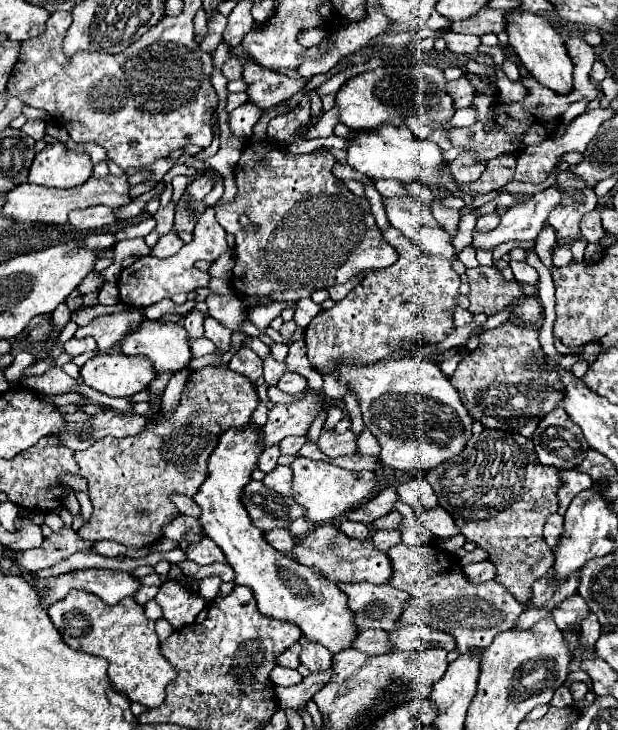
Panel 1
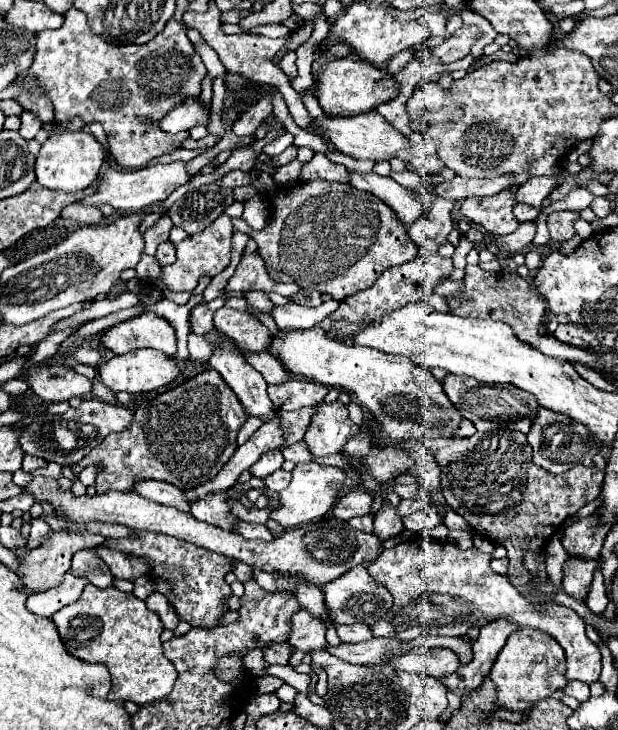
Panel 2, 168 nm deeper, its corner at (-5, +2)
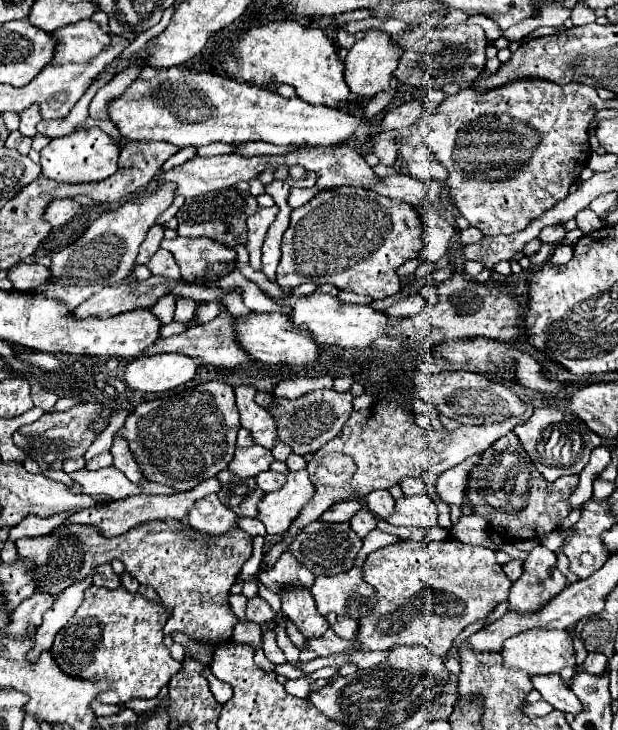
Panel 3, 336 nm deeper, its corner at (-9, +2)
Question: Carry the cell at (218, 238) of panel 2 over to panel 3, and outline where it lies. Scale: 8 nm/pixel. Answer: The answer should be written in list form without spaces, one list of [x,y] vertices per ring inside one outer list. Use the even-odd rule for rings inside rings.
[[[207,237],[163,239],[161,247],[173,253],[173,257],[177,259],[177,265],[181,267],[181,279],[185,281],[203,279],[207,269],[217,261],[233,263],[237,259],[237,253],[231,247]]]

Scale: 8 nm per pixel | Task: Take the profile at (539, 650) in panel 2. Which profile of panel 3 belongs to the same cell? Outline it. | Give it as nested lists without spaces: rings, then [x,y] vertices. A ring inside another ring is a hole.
[[[529,629],[523,631],[503,643],[503,661],[505,667],[519,667],[527,671],[529,675],[547,675],[547,673],[559,673],[563,667],[575,665],[575,651],[573,651],[573,639],[567,631],[551,631],[551,629]]]

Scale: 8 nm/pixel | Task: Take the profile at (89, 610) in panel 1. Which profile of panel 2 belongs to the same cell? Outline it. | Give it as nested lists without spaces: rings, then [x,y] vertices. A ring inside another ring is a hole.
[[[89,583],[75,603],[53,615],[53,621],[71,655],[89,663],[107,665],[111,673],[109,701],[133,701],[145,705],[165,699],[173,689],[177,671],[165,659],[161,649],[159,635],[163,623],[147,609],[145,601],[137,599],[133,593],[123,593],[115,587],[99,589]]]

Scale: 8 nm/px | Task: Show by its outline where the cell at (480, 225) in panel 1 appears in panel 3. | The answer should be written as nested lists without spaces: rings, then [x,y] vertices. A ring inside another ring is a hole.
[[[467,227],[467,229],[461,229],[461,231],[459,231],[459,241],[461,241],[461,245],[475,243],[475,241],[481,239],[481,237],[483,237],[483,233],[477,231],[475,227]]]

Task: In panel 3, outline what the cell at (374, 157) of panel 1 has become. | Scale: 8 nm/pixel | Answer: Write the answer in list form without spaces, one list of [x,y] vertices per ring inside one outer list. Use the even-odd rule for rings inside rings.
[[[143,67],[139,77],[107,107],[109,119],[129,141],[167,141],[179,147],[201,147],[215,141],[247,143],[267,141],[273,145],[341,145],[365,143],[369,123],[331,109],[295,99],[285,99],[275,91],[233,81],[229,77],[197,71],[191,67],[153,69]]]

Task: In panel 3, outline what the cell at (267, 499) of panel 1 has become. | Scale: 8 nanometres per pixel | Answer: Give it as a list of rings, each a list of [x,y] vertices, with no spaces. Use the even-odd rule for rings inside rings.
[[[235,477],[229,483],[223,483],[217,497],[225,507],[229,507],[239,517],[253,517],[257,515],[257,503],[261,501],[265,493],[257,487],[257,481],[253,477],[241,479]]]

